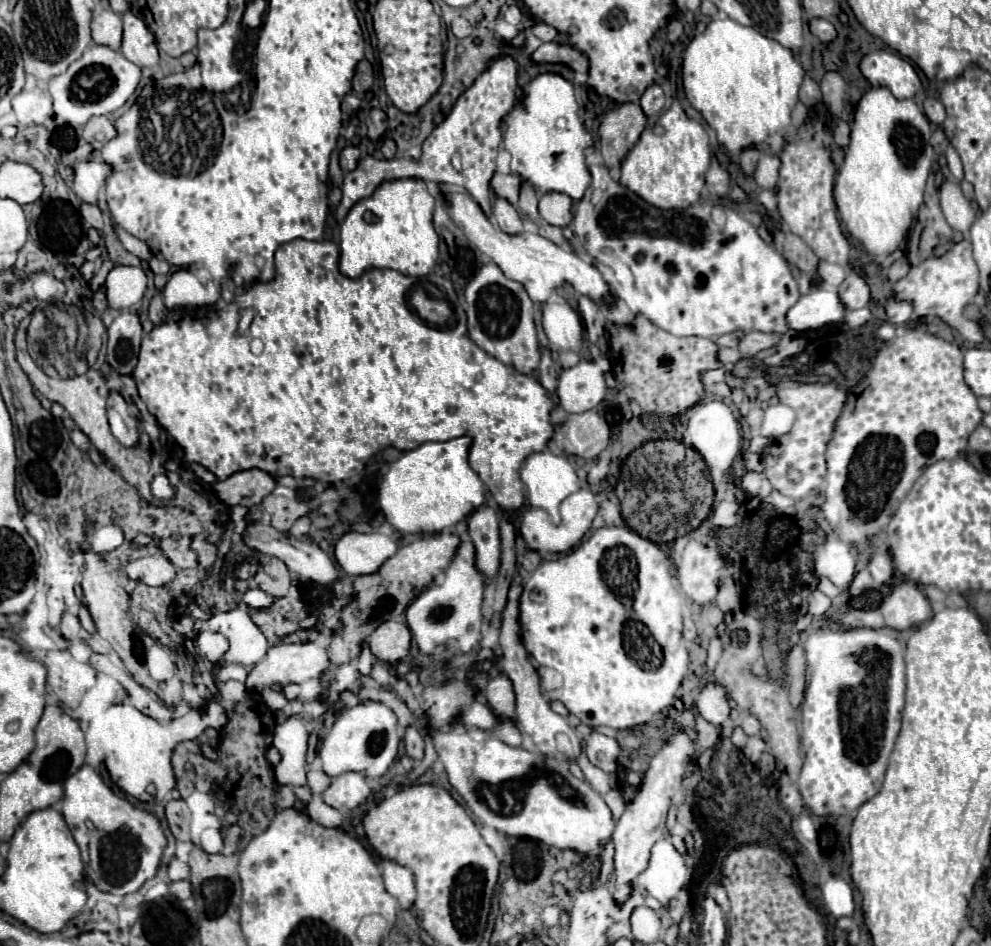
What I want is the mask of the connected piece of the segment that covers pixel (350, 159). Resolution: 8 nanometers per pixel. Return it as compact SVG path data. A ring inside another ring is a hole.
M350 148L342 150L342 154L340 154L340 166L342 166L344 172L350 172L354 168L356 160L358 160L358 152L352 152Z

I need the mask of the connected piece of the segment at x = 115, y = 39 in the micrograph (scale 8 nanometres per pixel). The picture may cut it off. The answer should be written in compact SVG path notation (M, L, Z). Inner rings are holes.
M98 10L92 18L92 40L96 44L120 50L122 42L122 18L112 10Z

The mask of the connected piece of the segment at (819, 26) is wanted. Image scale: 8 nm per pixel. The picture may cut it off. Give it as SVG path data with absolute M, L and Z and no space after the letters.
M822 18L810 20L810 32L824 44L832 42L836 38L836 28L828 20L822 20Z

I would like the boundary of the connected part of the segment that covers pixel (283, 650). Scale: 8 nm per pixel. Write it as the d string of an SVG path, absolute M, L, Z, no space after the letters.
M306 642L306 644L274 644L270 646L266 658L262 662L258 662L252 672L246 678L246 688L262 692L264 686L286 686L286 684L300 684L304 680L310 678L318 678L318 674L322 674L322 670L326 670L326 666L330 666L330 660L326 658L326 648Z

